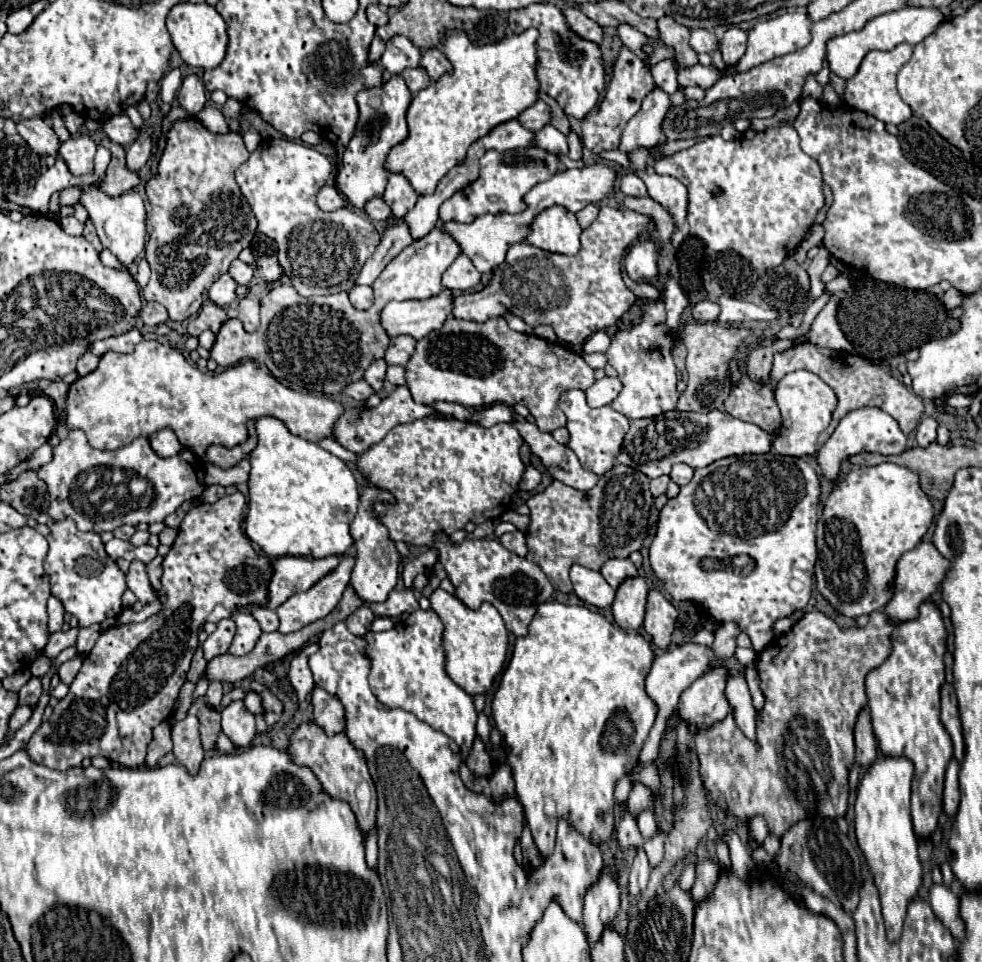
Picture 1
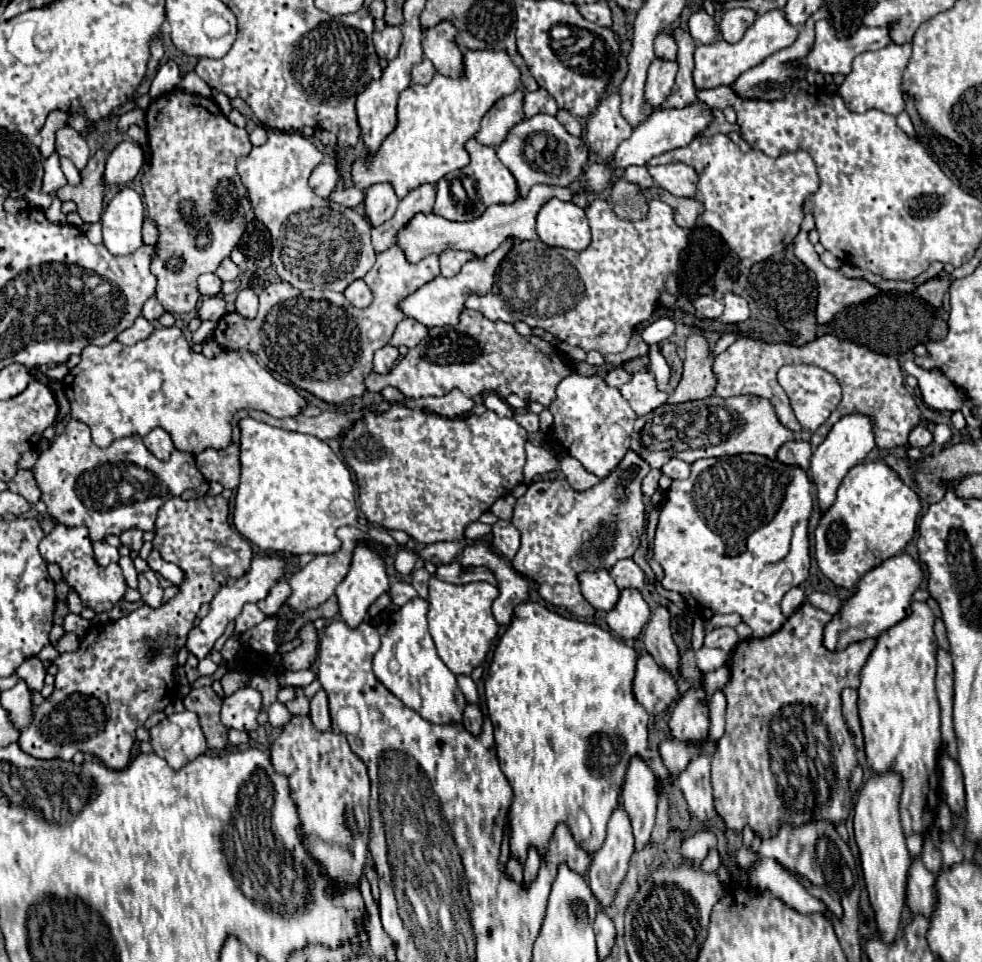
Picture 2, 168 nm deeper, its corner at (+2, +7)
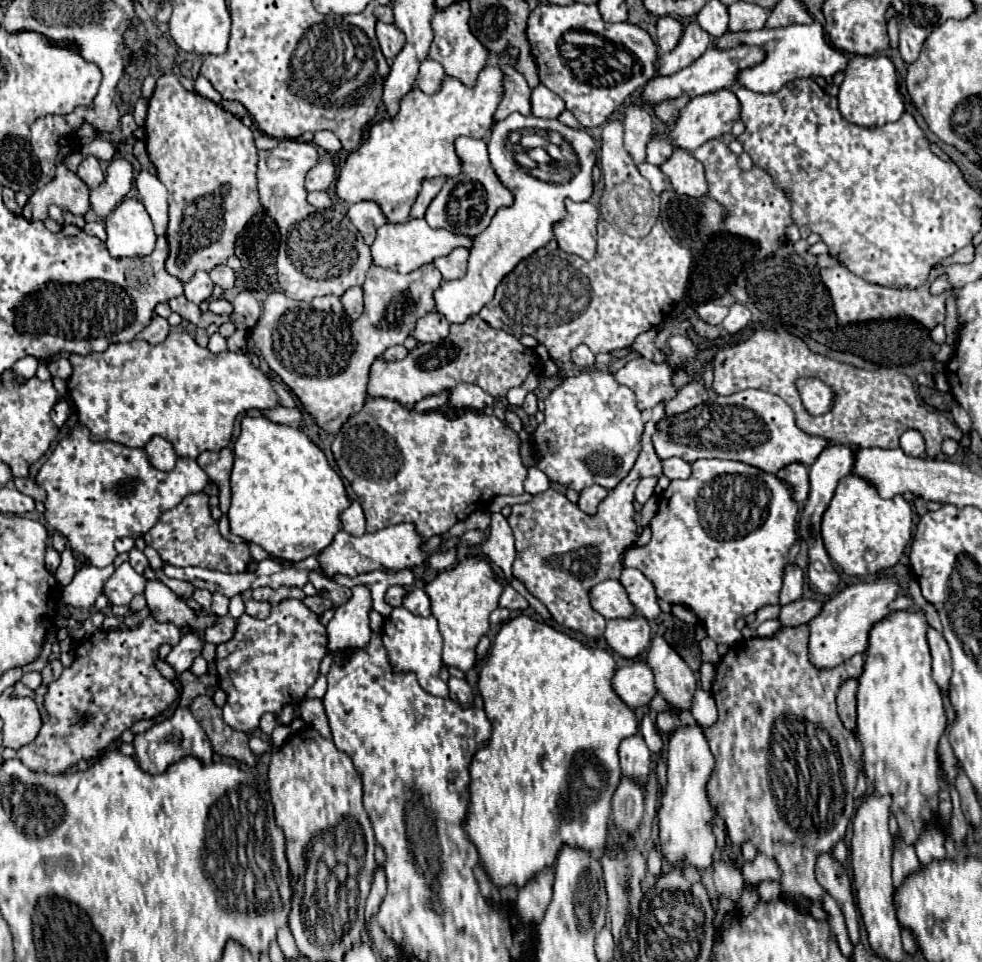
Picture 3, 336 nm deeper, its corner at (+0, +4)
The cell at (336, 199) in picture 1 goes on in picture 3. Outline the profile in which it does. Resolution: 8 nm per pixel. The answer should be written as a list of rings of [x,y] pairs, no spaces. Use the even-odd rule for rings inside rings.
[[[318,162],[306,174],[306,190],[328,190],[328,186],[336,180],[336,166],[332,162]]]

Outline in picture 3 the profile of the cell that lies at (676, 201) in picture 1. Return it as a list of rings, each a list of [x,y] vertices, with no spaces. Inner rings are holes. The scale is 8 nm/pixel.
[[[674,148],[674,154],[660,166],[678,194],[700,198],[708,192],[704,166],[688,150]]]

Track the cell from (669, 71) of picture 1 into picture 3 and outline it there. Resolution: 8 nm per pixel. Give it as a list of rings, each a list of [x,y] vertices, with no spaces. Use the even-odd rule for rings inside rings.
[[[664,16],[658,20],[658,32],[656,32],[656,40],[658,40],[658,48],[660,52],[670,52],[674,50],[674,46],[678,44],[682,36],[682,24],[676,18]]]

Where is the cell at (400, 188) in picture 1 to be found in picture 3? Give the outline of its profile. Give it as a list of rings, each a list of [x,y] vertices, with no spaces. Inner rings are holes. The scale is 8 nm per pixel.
[[[358,202],[348,208],[348,218],[356,226],[356,230],[362,234],[364,242],[370,246],[374,242],[376,230],[386,224],[386,218],[376,202]]]

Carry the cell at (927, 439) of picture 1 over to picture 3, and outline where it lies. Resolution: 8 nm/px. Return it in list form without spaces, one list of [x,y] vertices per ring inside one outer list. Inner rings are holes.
[[[906,430],[900,438],[900,448],[904,450],[904,454],[910,456],[922,456],[924,454],[924,438],[918,430]]]

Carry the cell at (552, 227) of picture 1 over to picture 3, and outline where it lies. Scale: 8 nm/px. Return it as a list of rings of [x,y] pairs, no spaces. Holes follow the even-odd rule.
[[[566,200],[568,216],[560,224],[556,224],[554,234],[560,250],[568,254],[576,254],[584,260],[594,258],[596,254],[596,224],[598,224],[598,208],[590,202],[572,202]]]

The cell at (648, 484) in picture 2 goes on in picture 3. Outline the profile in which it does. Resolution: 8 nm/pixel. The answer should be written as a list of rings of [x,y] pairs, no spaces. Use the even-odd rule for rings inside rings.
[[[642,478],[636,488],[636,502],[644,504],[654,494],[654,488],[656,488],[656,478]]]

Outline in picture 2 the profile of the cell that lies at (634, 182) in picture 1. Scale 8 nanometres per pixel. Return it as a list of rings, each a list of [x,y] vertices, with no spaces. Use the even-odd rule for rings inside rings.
[[[628,167],[628,169],[624,171],[624,175],[626,175],[626,181],[636,183],[636,185],[642,187],[642,189],[648,189],[648,187],[654,185],[654,181],[652,181],[650,173],[646,171],[646,167]]]

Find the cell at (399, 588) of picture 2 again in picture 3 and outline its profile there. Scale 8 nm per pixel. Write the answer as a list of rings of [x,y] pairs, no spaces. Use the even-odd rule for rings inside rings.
[[[412,588],[404,598],[404,608],[418,616],[430,616],[430,600],[422,588]]]

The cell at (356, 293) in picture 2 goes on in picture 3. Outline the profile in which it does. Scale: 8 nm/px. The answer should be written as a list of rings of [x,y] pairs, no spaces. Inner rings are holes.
[[[360,286],[346,290],[346,294],[340,300],[342,300],[342,306],[350,318],[358,318],[362,314],[364,304],[362,304],[362,288]]]

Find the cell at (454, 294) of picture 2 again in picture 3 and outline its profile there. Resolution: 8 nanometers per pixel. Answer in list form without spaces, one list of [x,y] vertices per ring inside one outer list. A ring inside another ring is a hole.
[[[514,112],[508,118],[504,118],[504,120],[494,124],[492,136],[490,136],[490,142],[488,142],[490,164],[492,164],[494,172],[498,174],[500,182],[514,194],[514,202],[508,208],[498,210],[494,214],[494,218],[492,218],[490,226],[474,238],[472,248],[470,248],[470,262],[468,262],[466,276],[460,278],[460,280],[444,282],[434,292],[436,310],[440,314],[444,314],[448,318],[448,322],[464,322],[468,316],[478,314],[480,308],[492,300],[494,290],[502,282],[502,278],[506,274],[510,274],[520,260],[524,260],[530,254],[534,254],[536,250],[544,248],[554,238],[554,224],[562,222],[562,218],[566,216],[566,208],[564,208],[564,200],[566,198],[572,198],[574,202],[590,200],[590,196],[594,192],[592,168],[596,164],[596,152],[594,152],[596,144],[584,130],[580,130],[578,134],[580,134],[580,140],[574,140],[574,138],[570,138],[572,136],[570,128],[562,128],[560,124],[556,126],[556,124],[552,124],[552,120],[542,120],[542,118],[536,118],[536,116],[522,116],[518,112]],[[524,128],[556,130],[562,136],[566,136],[566,140],[572,144],[572,148],[574,148],[574,152],[578,156],[578,164],[584,166],[584,162],[590,162],[588,174],[586,174],[586,168],[580,168],[568,182],[554,184],[554,182],[538,180],[538,178],[530,176],[524,168],[514,166],[518,162],[514,160],[514,152],[510,152],[506,148],[506,140],[508,140],[510,132],[524,130]]]

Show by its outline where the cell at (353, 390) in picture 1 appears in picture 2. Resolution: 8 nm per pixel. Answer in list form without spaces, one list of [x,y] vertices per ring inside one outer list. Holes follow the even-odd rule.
[[[464,309],[456,327],[432,327],[428,335],[410,349],[386,375],[370,373],[364,379],[366,391],[378,393],[392,385],[406,397],[440,397],[452,389],[460,389],[468,397],[496,393],[508,397],[516,393],[526,403],[540,403],[550,407],[556,399],[556,385],[572,375],[572,369],[560,349],[538,335],[520,335],[512,323],[484,319],[478,311]]]

